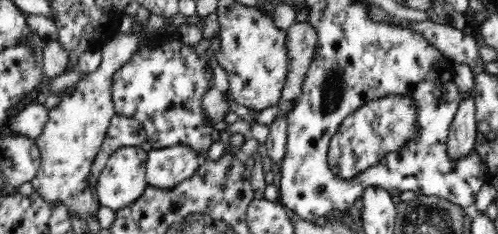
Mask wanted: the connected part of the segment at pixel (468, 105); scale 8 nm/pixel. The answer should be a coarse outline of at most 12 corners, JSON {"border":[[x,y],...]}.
{"border":[[474,95],[456,110],[447,153],[456,162],[473,153],[477,134]]}

